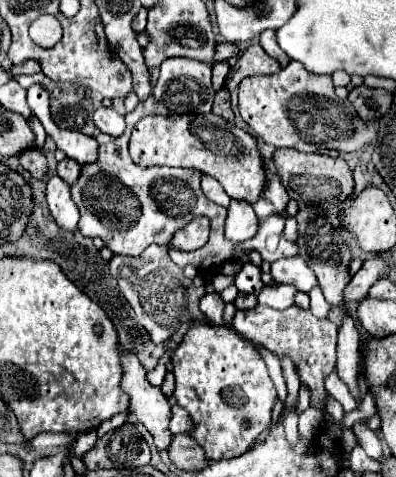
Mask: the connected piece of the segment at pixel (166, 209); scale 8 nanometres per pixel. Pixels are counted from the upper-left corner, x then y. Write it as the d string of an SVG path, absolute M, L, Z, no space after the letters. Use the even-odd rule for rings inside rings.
M152 95L138 103L138 107L132 113L126 113L126 131L120 135L114 143L106 143L98 147L98 159L96 163L90 163L88 167L82 167L80 177L76 183L70 185L70 195L74 203L80 207L80 221L78 231L84 237L100 237L104 245L112 253L120 255L140 255L150 243L158 245L170 245L176 231L184 229L192 219L198 219L202 215L208 215L210 219L210 239L204 247L196 251L180 251L170 247L170 259L178 267L194 265L198 271L214 271L222 263L238 259L238 253L258 251L262 259L274 263L280 257L294 257L298 253L298 247L284 239L284 217L272 215L272 219L258 219L258 231L250 241L234 243L226 239L224 225L226 225L226 207L220 207L212 203L200 189L200 171L194 169L172 169L172 167L152 167L142 169L130 159L128 153L128 139L132 127L138 123L138 119L146 115L170 115L168 107L160 101L156 101ZM156 181L156 199L152 197L152 185Z

